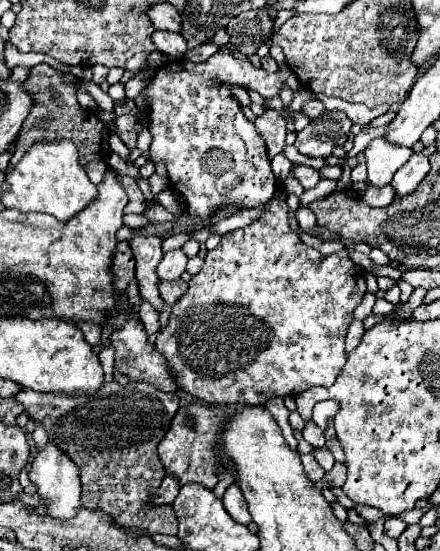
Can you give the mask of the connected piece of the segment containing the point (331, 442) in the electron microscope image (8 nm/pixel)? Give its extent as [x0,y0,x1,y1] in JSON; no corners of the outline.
[325,419,345,464]

